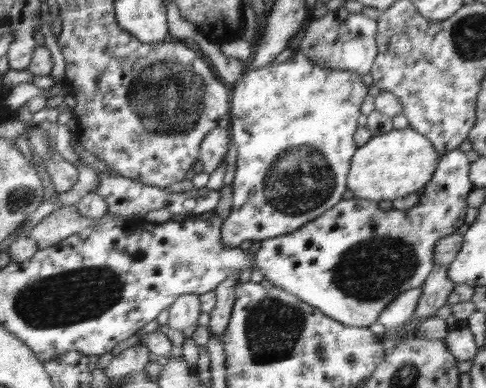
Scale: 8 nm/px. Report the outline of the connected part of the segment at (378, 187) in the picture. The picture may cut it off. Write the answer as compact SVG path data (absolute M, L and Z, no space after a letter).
M414 128L392 129L373 136L365 145L355 150L346 187L357 198L380 202L383 199L399 199L415 193L429 183L437 169L440 155L433 144Z

